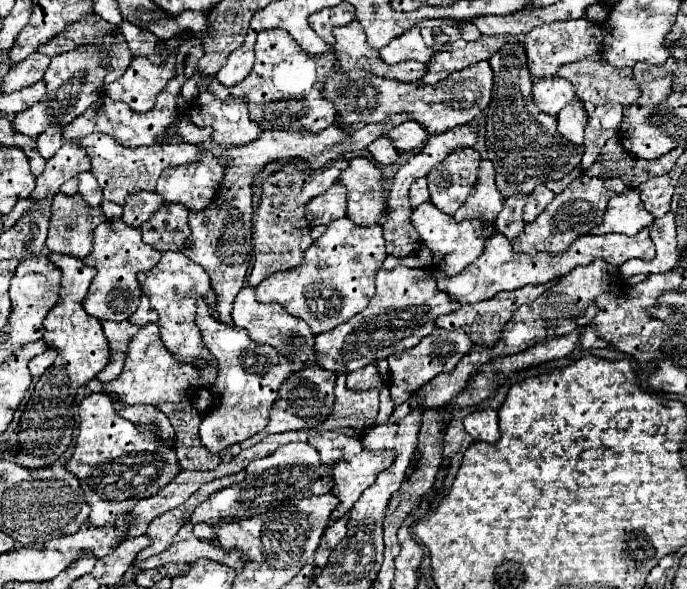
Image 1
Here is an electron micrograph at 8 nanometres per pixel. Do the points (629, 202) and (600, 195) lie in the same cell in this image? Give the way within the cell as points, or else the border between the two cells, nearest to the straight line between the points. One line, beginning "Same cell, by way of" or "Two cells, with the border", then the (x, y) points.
Two cells, with the border (591, 234), (592, 229), (602, 223), (610, 199), (614, 195), (624, 194), (629, 188)

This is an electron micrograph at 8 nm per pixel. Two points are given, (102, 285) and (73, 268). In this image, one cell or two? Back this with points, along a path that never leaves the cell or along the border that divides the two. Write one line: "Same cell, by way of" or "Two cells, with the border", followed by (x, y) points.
Two cells, with the border (81, 258), (82, 263), (94, 267), (96, 270), (88, 294), (83, 300), (83, 308), (88, 315), (96, 317), (101, 322)

